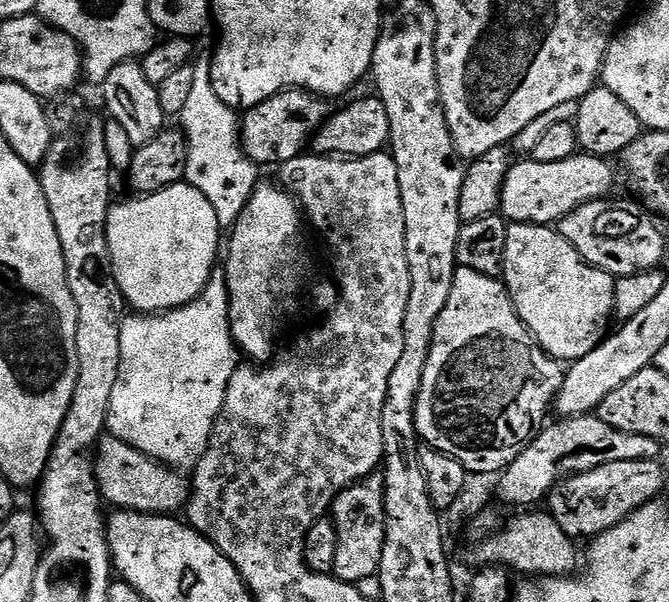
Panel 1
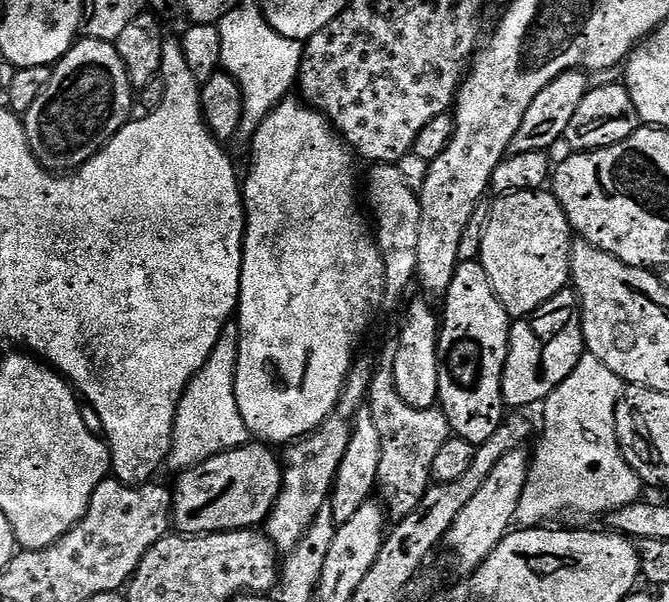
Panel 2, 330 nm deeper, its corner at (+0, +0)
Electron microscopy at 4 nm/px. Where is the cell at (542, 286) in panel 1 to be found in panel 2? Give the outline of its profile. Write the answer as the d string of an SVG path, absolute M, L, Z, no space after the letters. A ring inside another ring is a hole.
M551 191L511 192L509 196L501 196L493 201L488 208L488 221L484 224L478 263L486 270L486 278L509 317L527 318L547 300L554 298L554 294L569 287L574 236L569 229L568 219Z

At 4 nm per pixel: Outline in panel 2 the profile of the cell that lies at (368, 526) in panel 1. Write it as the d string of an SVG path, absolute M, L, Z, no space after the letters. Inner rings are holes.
M390 342L380 352L380 361L374 364L372 381L366 397L366 412L378 428L380 461L376 487L379 499L393 521L406 518L414 506L428 493L433 483L432 467L438 450L450 438L448 420L436 406L413 406L402 402L394 386L394 354L396 344Z

